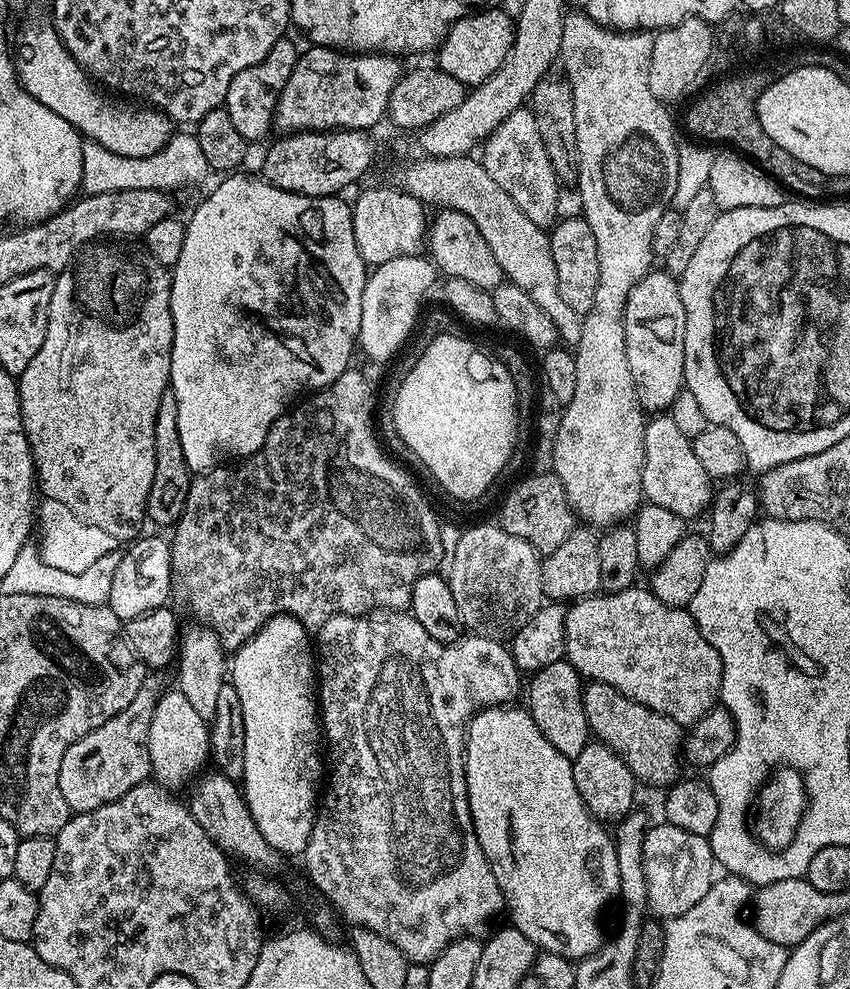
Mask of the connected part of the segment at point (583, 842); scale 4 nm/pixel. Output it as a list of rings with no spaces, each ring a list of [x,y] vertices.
[[[497,706],[495,708],[482,708],[468,722],[466,735],[464,737],[464,777],[466,778],[466,790],[468,791],[468,805],[470,806],[470,818],[474,826],[474,834],[478,838],[478,846],[486,854],[490,866],[494,870],[494,878],[504,895],[504,903],[507,911],[512,911],[511,923],[537,949],[553,952],[559,956],[565,956],[567,960],[579,962],[584,957],[594,954],[606,939],[606,932],[600,929],[600,915],[604,907],[611,900],[615,901],[620,895],[620,879],[618,878],[618,858],[616,857],[615,839],[603,828],[601,821],[593,816],[591,810],[582,802],[578,794],[578,786],[574,786],[574,770],[572,760],[563,756],[538,730],[532,713],[527,707],[520,706]]]

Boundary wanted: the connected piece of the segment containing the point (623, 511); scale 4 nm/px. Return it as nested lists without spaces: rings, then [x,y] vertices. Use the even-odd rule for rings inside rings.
[[[579,10],[569,11],[564,17],[559,59],[562,64],[564,60],[564,68],[568,71],[565,72],[566,79],[574,94],[580,208],[598,246],[598,290],[594,290],[594,306],[583,313],[582,334],[574,345],[578,383],[574,398],[562,408],[554,442],[552,472],[562,482],[572,511],[585,525],[600,530],[631,521],[644,500],[642,462],[646,413],[636,397],[634,378],[630,378],[630,362],[626,362],[624,311],[630,290],[634,290],[636,283],[653,267],[654,226],[658,226],[658,218],[662,218],[666,210],[666,201],[675,193],[679,154],[672,116],[668,113],[671,111],[650,94],[648,67],[653,48],[651,31],[622,32],[606,28]]]

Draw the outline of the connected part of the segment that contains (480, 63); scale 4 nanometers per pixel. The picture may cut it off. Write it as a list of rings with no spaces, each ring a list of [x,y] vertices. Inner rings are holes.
[[[486,8],[473,11],[454,22],[438,45],[440,71],[450,74],[450,78],[458,78],[458,82],[465,86],[486,82],[486,78],[490,78],[490,74],[502,66],[502,58],[506,58],[512,45],[513,17],[496,8]]]

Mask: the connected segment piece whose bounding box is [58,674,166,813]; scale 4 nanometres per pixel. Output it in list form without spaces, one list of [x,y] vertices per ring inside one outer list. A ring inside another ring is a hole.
[[[145,675],[142,686],[138,686],[134,702],[130,702],[126,710],[114,714],[114,718],[66,750],[58,774],[58,786],[62,790],[62,798],[66,798],[73,813],[89,812],[98,806],[106,806],[122,798],[126,790],[134,790],[134,786],[145,783],[152,776],[152,763],[148,753],[150,718],[154,706],[158,706],[166,691],[166,685],[156,676],[159,675]]]

